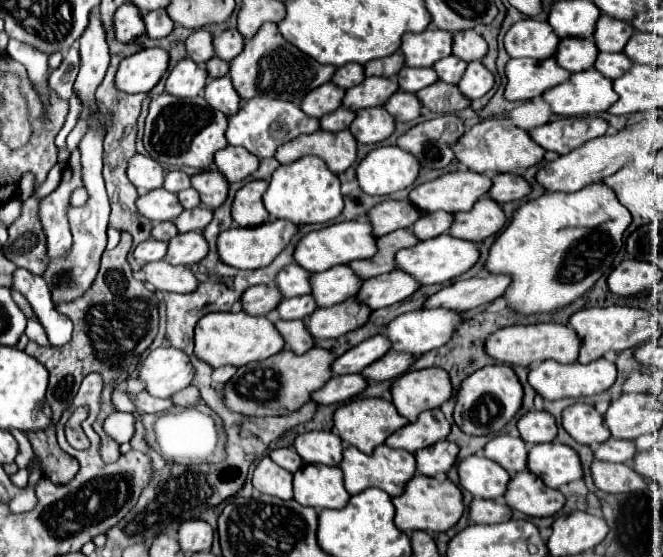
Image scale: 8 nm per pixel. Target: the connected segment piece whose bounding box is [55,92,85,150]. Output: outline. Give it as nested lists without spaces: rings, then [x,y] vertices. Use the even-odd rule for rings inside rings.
[[[73,92],[73,96],[69,98],[69,114],[67,114],[67,118],[65,118],[63,128],[59,130],[59,134],[57,134],[57,138],[55,138],[55,144],[57,144],[59,150],[65,148],[65,138],[67,138],[67,134],[73,130],[73,126],[77,124],[77,120],[81,118],[83,112],[85,112],[85,104],[83,104],[81,98]]]

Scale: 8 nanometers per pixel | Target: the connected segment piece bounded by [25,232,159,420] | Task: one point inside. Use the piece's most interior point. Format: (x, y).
(117, 317)

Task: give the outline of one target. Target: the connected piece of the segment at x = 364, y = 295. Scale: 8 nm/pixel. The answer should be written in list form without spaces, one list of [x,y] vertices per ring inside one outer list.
[[[393,270],[389,274],[365,280],[363,288],[357,294],[357,300],[367,304],[371,310],[377,310],[409,298],[415,290],[419,290],[419,286],[417,280],[413,280],[413,276],[401,270]]]

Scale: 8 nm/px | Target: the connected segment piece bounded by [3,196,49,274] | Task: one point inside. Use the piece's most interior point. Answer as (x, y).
(26, 246)

